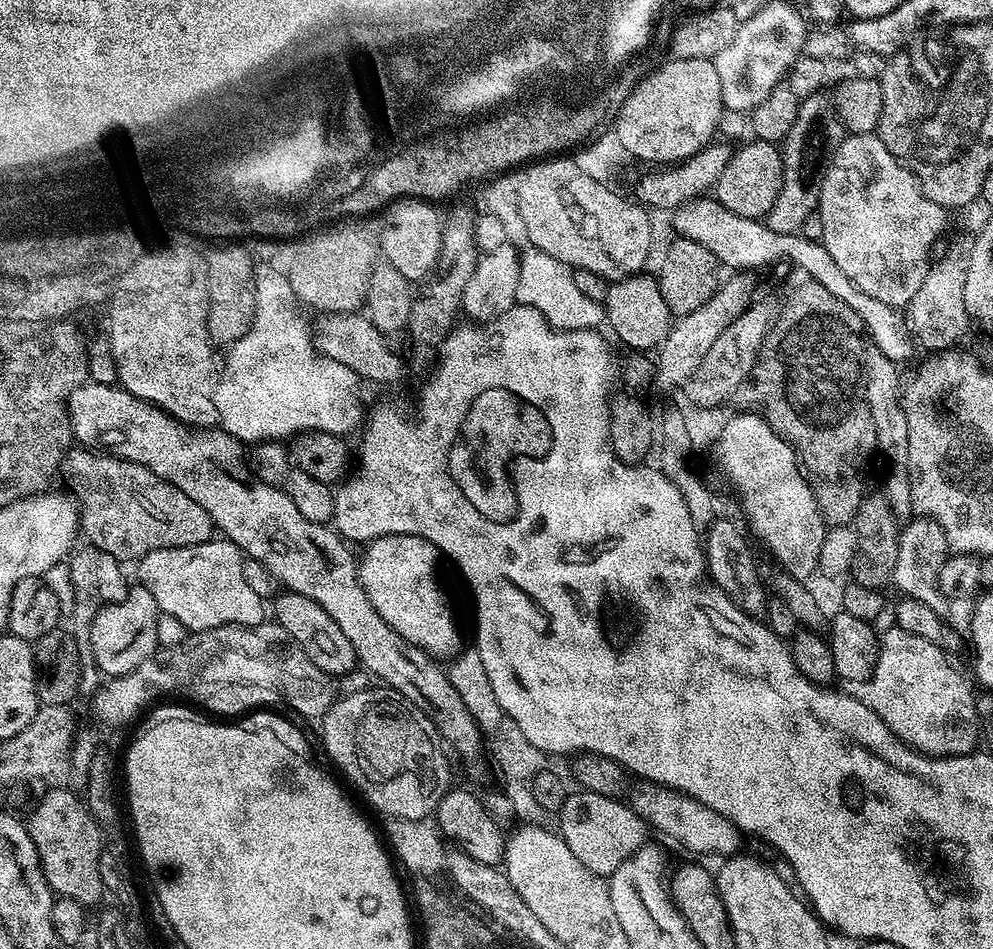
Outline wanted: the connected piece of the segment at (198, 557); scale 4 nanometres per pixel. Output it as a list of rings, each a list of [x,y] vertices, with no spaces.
[[[213,538],[205,544],[182,546],[181,548],[159,548],[150,554],[140,557],[135,565],[140,575],[139,583],[150,594],[154,594],[154,602],[158,602],[161,612],[170,614],[188,628],[189,633],[205,632],[211,628],[221,628],[227,624],[241,624],[243,628],[253,628],[255,624],[265,623],[265,601],[246,582],[242,574],[245,555],[240,547],[223,538]]]

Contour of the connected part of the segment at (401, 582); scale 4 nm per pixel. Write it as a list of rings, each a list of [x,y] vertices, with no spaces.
[[[379,536],[365,548],[364,557],[358,560],[360,581],[378,614],[403,640],[433,657],[455,653],[461,647],[460,632],[436,577],[436,547],[417,536]]]

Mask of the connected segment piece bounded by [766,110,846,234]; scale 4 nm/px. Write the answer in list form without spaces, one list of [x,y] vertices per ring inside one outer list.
[[[801,110],[798,118],[794,118],[794,126],[790,126],[790,134],[782,142],[784,158],[782,190],[778,190],[778,198],[774,202],[774,206],[770,206],[766,217],[770,230],[774,230],[778,234],[796,234],[806,222],[806,218],[817,215],[826,157],[830,152],[828,140],[839,142],[845,136],[846,129],[835,111],[808,112],[808,110]]]

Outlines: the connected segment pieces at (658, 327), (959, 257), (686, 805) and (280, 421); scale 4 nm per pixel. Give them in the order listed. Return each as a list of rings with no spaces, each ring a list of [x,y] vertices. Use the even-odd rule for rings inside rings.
[[[637,274],[628,276],[625,280],[617,280],[609,283],[608,297],[603,297],[602,303],[606,313],[607,327],[612,327],[612,332],[625,344],[628,350],[656,350],[659,349],[660,343],[668,336],[674,323],[672,311],[666,306],[666,298],[662,298],[662,290],[655,279],[652,280],[648,274]]]
[[[957,250],[950,251],[946,258],[929,267],[918,294],[914,294],[906,309],[908,327],[912,329],[915,343],[921,349],[929,348],[927,351],[935,354],[944,349],[955,349],[961,343],[959,340],[963,338],[968,324],[970,325],[970,317],[964,301],[967,269],[967,255]]]
[[[640,782],[637,785],[631,793],[630,806],[644,819],[649,829],[656,831],[657,828],[662,835],[677,840],[692,852],[717,852],[720,858],[728,858],[739,849],[736,847],[742,839],[740,829],[735,828],[722,814],[710,810],[710,806],[702,806],[702,802],[690,798],[685,792],[665,788],[663,784]]]
[[[276,266],[257,267],[256,313],[252,325],[246,334],[227,349],[228,357],[225,360],[223,357],[222,371],[216,382],[216,390],[212,394],[219,427],[229,432],[235,440],[280,442],[285,439],[283,436],[292,438],[305,432],[325,432],[347,437],[348,432],[354,431],[356,427],[359,429],[365,419],[364,412],[360,409],[362,379],[359,374],[320,352],[314,332],[308,329],[308,324],[300,317],[299,310],[301,311],[296,297],[292,295],[287,275]]]

